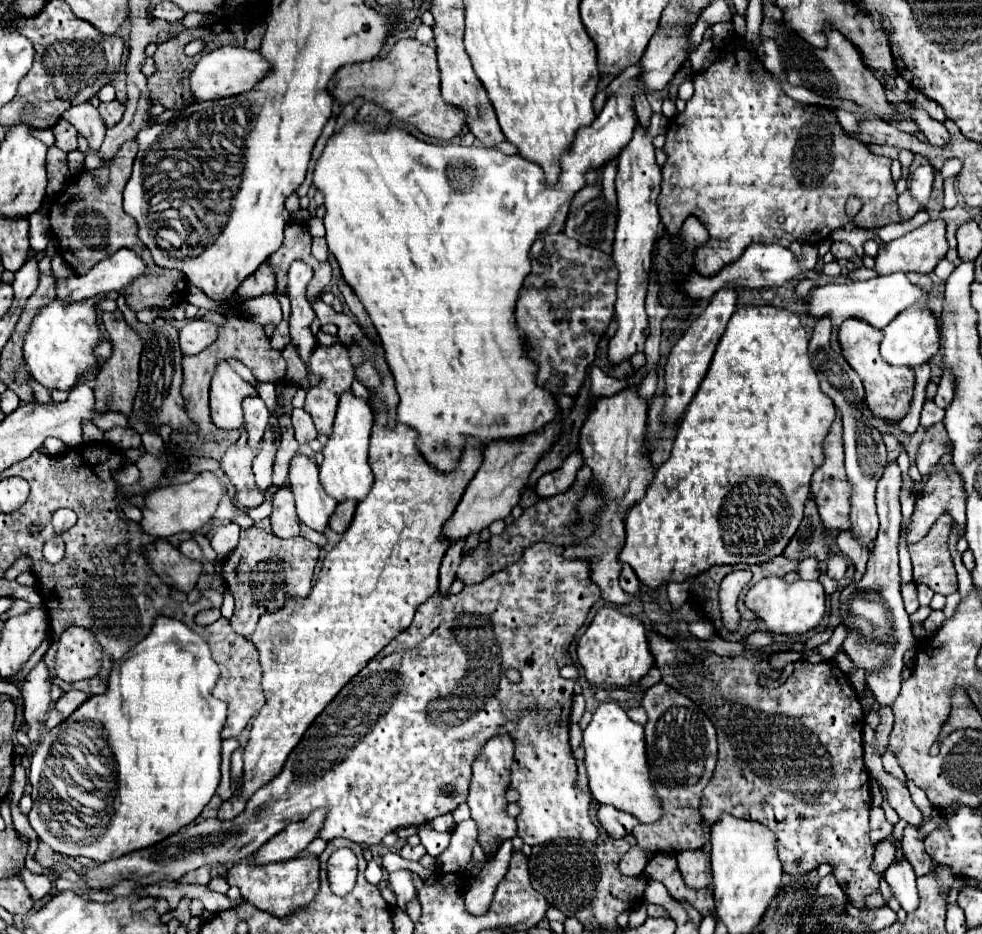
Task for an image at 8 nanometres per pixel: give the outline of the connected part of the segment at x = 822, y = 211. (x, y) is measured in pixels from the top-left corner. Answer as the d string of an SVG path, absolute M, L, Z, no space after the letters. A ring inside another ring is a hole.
M740 38L738 40L738 46L734 50L726 48L724 50L724 58L716 60L708 70L700 72L698 76L694 76L694 96L686 102L686 110L682 114L678 114L670 126L668 126L668 132L666 132L666 144L664 144L664 152L668 156L666 164L662 166L662 190L660 190L660 196L658 196L658 208L662 210L662 224L666 226L666 232L670 236L676 236L682 228L682 222L686 216L696 216L708 230L710 238L706 244L702 244L700 248L696 248L694 256L696 256L696 272L702 274L702 276L712 276L716 272L720 272L720 268L732 264L732 260L738 260L742 256L742 252L754 244L754 242L764 242L764 244L780 244L784 248L790 248L792 242L800 242L800 244L816 244L820 242L822 238L828 238L832 230L836 228L842 228L850 222L850 218L846 216L844 212L844 204L848 200L850 194L858 196L864 204L864 208L854 216L854 224L858 228L864 228L864 230L874 230L874 228L882 228L886 224L894 224L894 222L902 222L902 216L898 212L898 204L896 204L896 182L892 180L890 176L890 164L892 160L890 158L884 158L884 156L876 156L872 154L866 144L862 144L860 140L854 140L854 138L848 138L844 136L842 132L842 126L838 124L836 116L822 108L822 106L810 106L810 104L798 104L796 100L788 98L784 94L784 90L780 88L780 82L768 72L764 76L764 80L758 78L758 74L752 70L752 54L750 50L744 46L744 42ZM794 150L796 150L796 160L800 160L802 164L802 182L798 178L798 166L796 166L796 176L794 176Z

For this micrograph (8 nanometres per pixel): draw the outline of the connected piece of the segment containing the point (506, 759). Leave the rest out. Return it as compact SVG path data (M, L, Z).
M496 736L488 740L486 748L482 748L482 754L478 760L472 764L472 784L470 784L470 796L468 796L468 806L472 810L472 820L478 824L478 842L484 848L488 860L492 860L498 852L498 846L504 840L510 840L516 836L516 820L508 816L506 806L506 790L510 786L510 766L514 760L514 744L510 736Z

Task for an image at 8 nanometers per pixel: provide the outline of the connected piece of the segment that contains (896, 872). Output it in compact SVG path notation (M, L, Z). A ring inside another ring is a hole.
M906 858L894 862L886 874L886 882L890 884L896 900L906 912L914 912L918 908L918 892L916 892L916 874Z

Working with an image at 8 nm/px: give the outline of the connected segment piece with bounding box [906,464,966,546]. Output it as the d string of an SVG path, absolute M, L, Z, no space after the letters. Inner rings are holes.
M952 464L942 466L940 470L936 470L930 476L926 486L918 492L914 514L906 524L906 546L922 540L928 534L928 530L932 528L932 524L940 518L940 514L950 514L956 524L964 526L964 508L966 508L966 492L964 492L964 482L962 482L958 470Z

